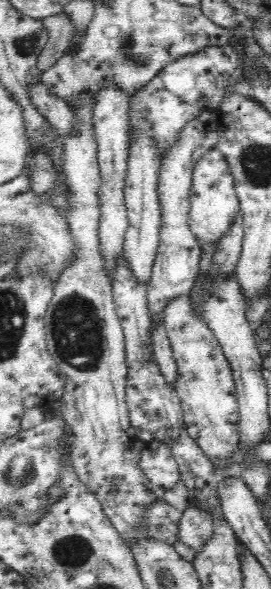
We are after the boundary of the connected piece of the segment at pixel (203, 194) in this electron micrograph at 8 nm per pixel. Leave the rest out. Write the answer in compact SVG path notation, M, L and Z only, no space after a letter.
M210 148L195 163L190 197L189 226L199 243L220 241L222 233L232 225L238 215L239 199L235 190L235 179L224 154L217 148Z

